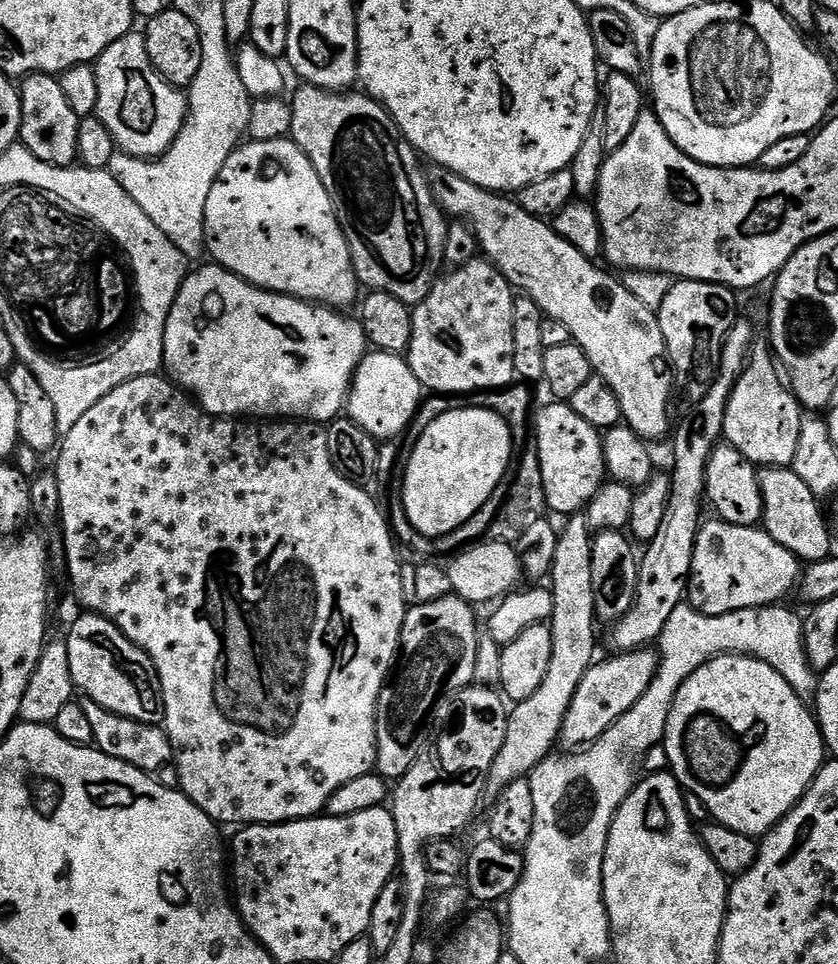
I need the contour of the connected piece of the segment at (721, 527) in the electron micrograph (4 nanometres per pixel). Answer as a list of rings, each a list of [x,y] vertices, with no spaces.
[[[719,518],[701,523],[700,532],[696,536],[694,546],[694,562],[692,573],[688,576],[687,603],[696,611],[706,615],[724,615],[747,608],[765,608],[768,605],[779,605],[800,583],[802,562],[786,546],[778,546],[774,538],[764,531],[763,527],[747,528],[734,526]]]

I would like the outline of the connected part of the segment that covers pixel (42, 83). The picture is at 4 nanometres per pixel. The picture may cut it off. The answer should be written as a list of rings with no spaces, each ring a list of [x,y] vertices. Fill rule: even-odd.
[[[36,72],[23,77],[18,91],[22,106],[19,143],[42,162],[56,168],[73,167],[77,163],[78,126],[82,117],[70,110],[70,102],[66,102],[66,94],[62,94],[59,79],[47,72]]]

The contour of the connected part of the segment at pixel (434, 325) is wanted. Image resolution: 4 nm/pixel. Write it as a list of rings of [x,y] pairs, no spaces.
[[[486,258],[472,260],[460,268],[451,269],[447,274],[449,276],[445,280],[444,277],[437,279],[436,283],[428,291],[428,297],[412,308],[412,337],[410,338],[410,346],[406,353],[410,370],[414,370],[418,382],[432,394],[475,394],[477,392],[487,392],[509,387],[516,375],[514,370],[514,302],[516,301],[516,296],[514,295],[512,285]]]

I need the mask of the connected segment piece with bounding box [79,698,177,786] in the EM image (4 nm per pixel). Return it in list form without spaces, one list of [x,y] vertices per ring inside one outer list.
[[[87,698],[81,699],[79,703],[82,710],[86,710],[86,718],[94,730],[95,747],[99,748],[101,752],[104,752],[110,758],[118,758],[143,772],[158,774],[158,779],[162,784],[172,786],[177,783],[172,743],[163,727],[143,724],[137,720],[119,716]]]

